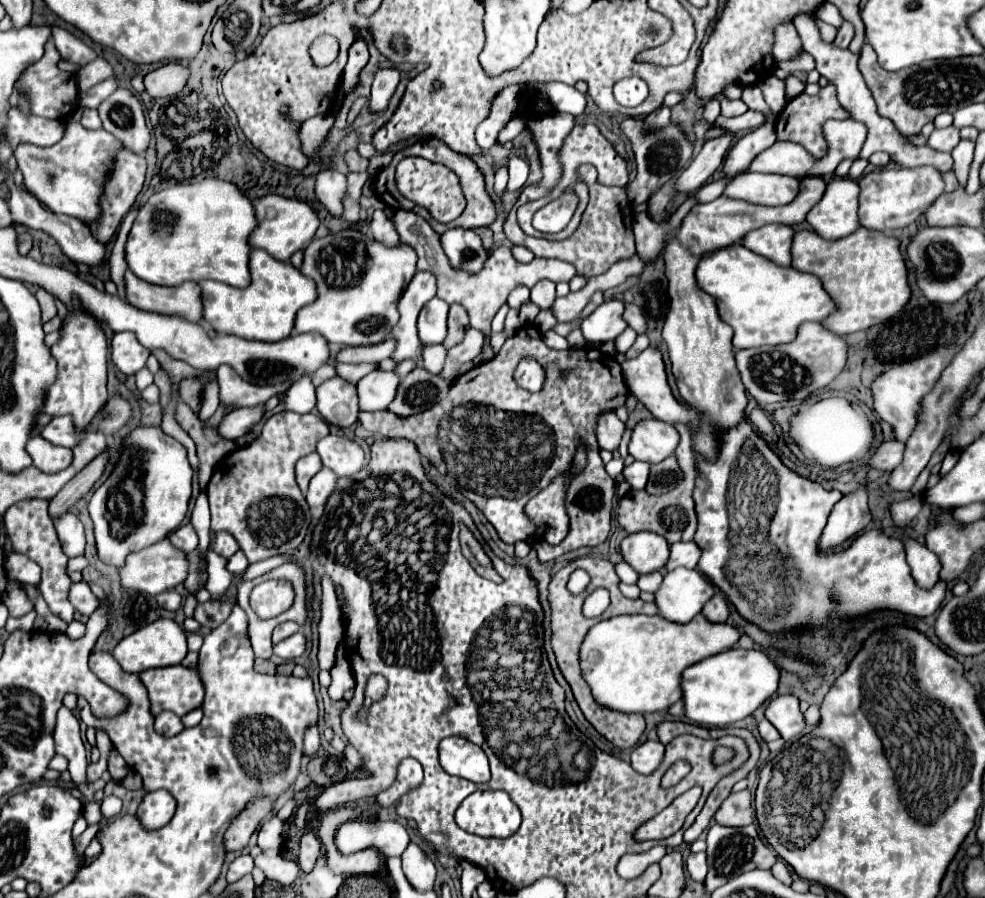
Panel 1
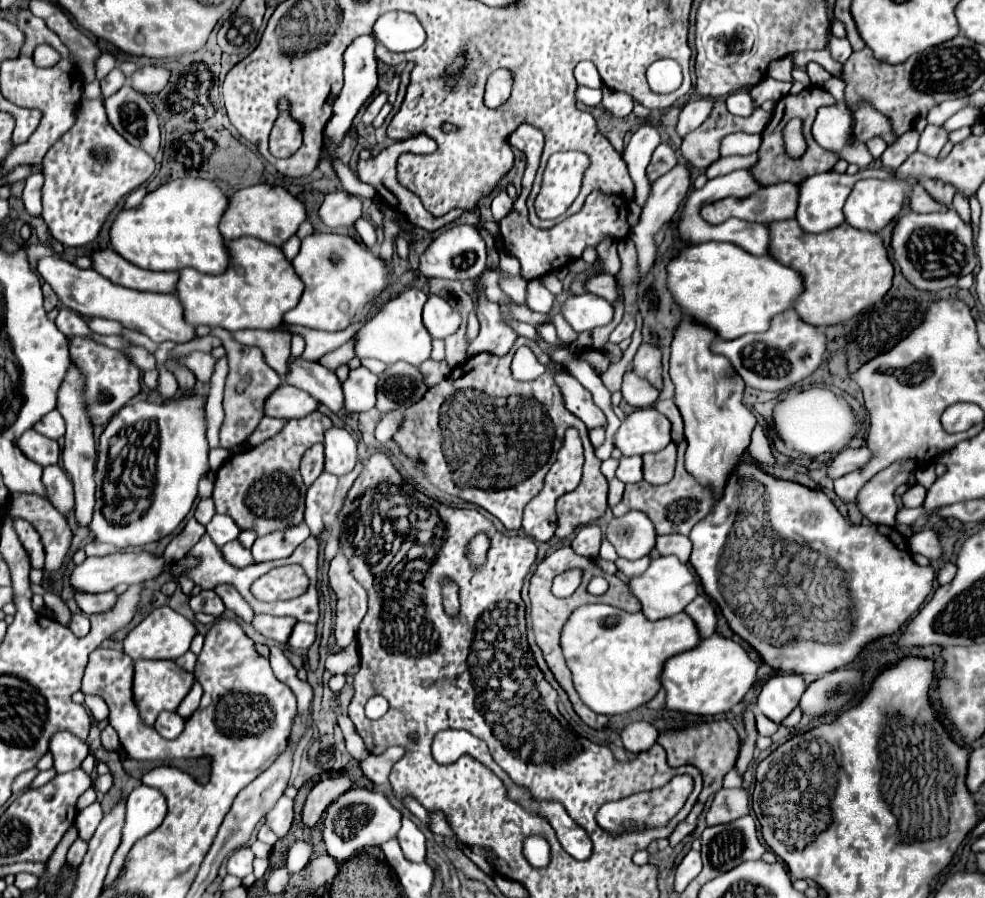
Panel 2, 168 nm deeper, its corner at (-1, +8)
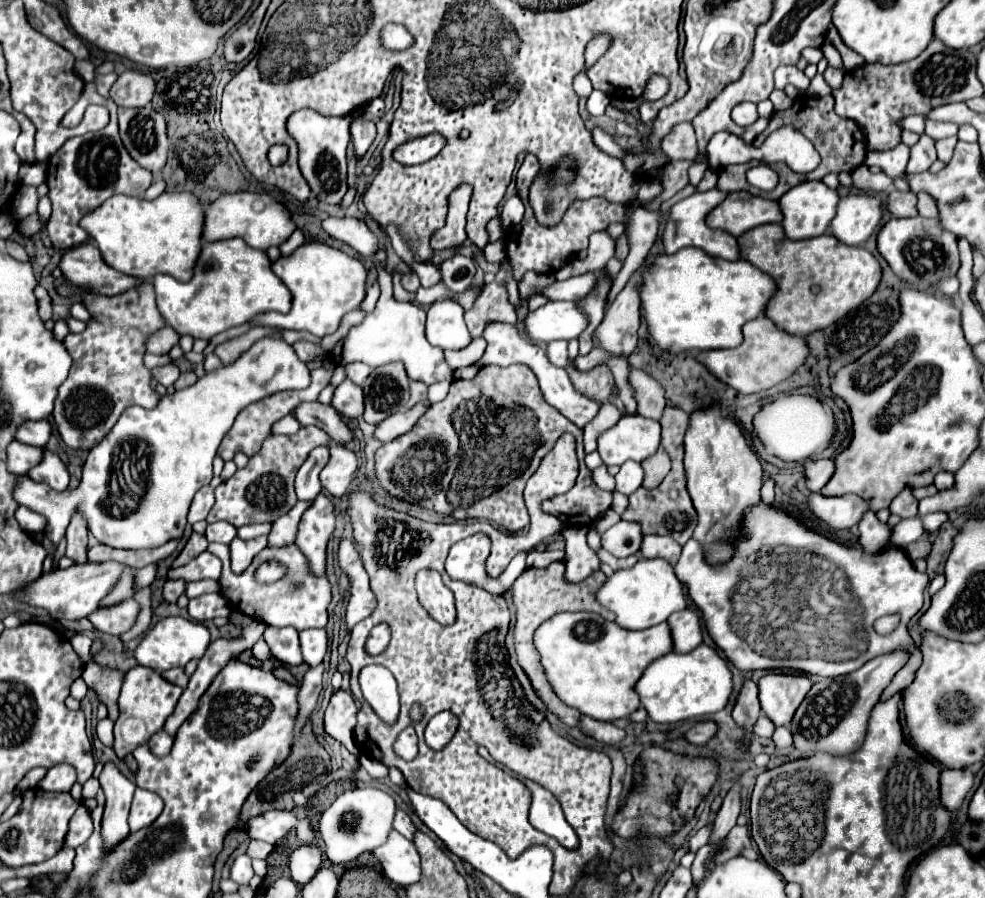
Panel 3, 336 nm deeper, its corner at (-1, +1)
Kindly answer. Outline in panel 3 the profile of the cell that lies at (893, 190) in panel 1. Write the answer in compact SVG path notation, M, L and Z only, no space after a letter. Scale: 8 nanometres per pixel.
M859 192L841 198L837 216L831 224L831 234L849 246L861 246L879 230L883 220L883 206L879 198Z

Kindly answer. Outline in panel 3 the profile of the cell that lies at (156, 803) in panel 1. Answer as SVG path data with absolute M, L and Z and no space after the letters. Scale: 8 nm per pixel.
M137 788L131 804L131 814L129 814L131 832L139 832L141 828L147 828L159 818L161 812L163 812L163 800L149 790Z

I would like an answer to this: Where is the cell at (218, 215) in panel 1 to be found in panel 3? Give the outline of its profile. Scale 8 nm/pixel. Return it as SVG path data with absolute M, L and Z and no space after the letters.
M163 192L155 200L143 200L143 198L127 198L127 196L113 196L101 208L93 210L89 216L81 220L81 226L89 232L89 236L95 240L97 248L101 250L103 260L129 276L135 278L155 278L157 274L169 274L181 282L187 282L193 278L193 270L197 264L197 258L203 248L203 222L205 222L205 206L193 192Z

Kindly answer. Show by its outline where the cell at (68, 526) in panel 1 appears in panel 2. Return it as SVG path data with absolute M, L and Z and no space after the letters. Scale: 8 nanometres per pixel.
M59 465L43 467L43 483L47 487L47 497L53 507L63 515L73 513L73 485Z

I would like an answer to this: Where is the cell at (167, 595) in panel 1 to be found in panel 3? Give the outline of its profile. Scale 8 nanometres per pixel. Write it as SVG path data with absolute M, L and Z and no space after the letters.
M167 580L163 586L163 598L167 602L177 602L177 598L185 592L185 582L183 580Z

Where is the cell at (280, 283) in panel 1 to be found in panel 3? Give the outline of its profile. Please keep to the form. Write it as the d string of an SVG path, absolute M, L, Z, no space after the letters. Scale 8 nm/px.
M235 238L235 240L219 240L219 242L209 242L203 246L201 256L195 266L195 276L189 282L179 282L173 276L155 276L153 278L155 294L157 294L157 308L165 322L175 328L179 334L189 334L193 338L203 338L209 340L219 332L225 332L233 326L247 324L255 316L263 312L281 312L287 314L291 310L291 292L289 288L275 276L271 270L271 260L265 252L249 248L245 240Z

